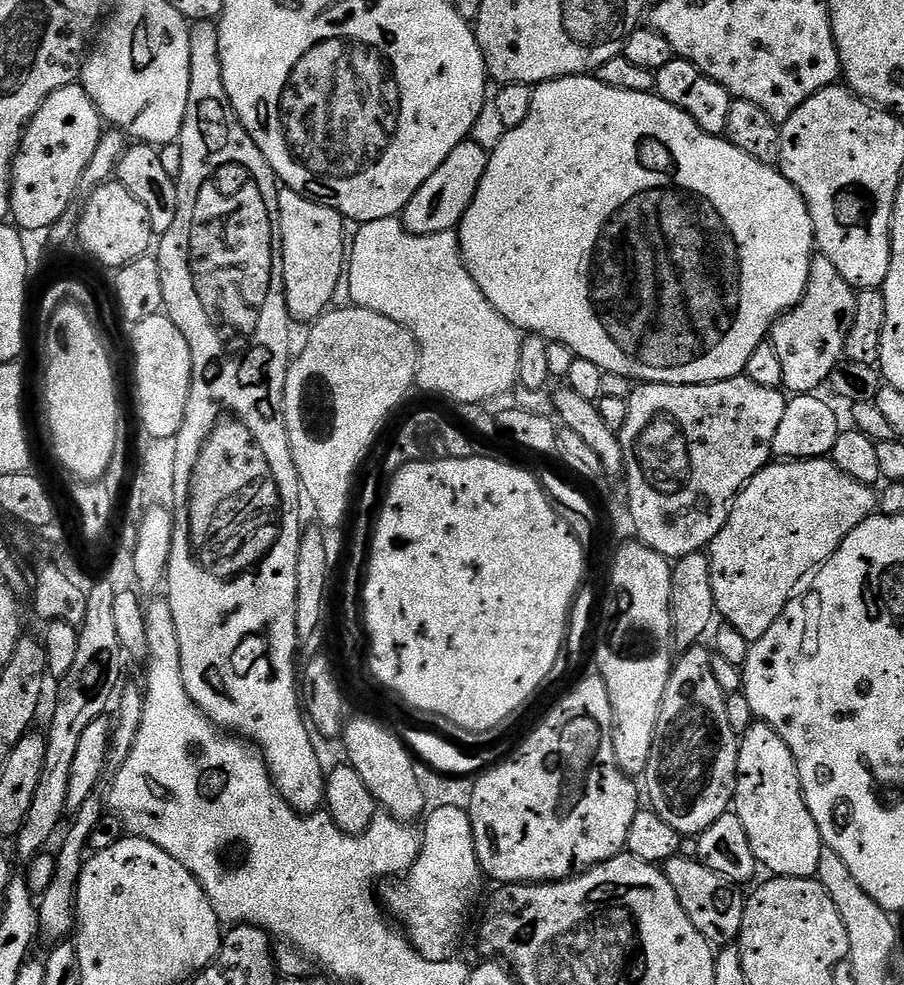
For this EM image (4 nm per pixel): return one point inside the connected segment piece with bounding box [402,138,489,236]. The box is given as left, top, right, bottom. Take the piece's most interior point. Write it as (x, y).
(442, 200)

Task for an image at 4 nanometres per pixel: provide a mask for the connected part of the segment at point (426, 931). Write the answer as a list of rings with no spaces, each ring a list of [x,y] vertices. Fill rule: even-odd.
[[[440,804],[431,812],[432,809],[423,821],[420,857],[406,874],[389,879],[383,885],[382,904],[387,915],[402,926],[408,941],[422,958],[449,962],[460,948],[468,915],[480,896],[482,873],[467,807]]]

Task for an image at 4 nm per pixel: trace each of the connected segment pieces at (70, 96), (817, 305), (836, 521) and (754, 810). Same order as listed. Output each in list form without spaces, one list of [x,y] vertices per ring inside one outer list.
[[[77,82],[62,86],[62,90],[54,90],[54,94],[50,94],[50,98],[46,98],[46,102],[42,102],[42,106],[25,128],[24,137],[20,140],[20,148],[12,159],[12,193],[10,194],[12,210],[10,216],[17,229],[23,230],[25,233],[40,231],[43,233],[52,228],[54,222],[58,222],[58,218],[61,218],[67,208],[77,199],[76,192],[81,191],[83,171],[94,157],[101,135],[100,111],[94,106],[90,94],[86,94],[83,84]]]
[[[819,254],[813,255],[810,266],[810,278],[804,296],[792,309],[776,319],[770,333],[770,342],[774,350],[778,350],[778,358],[782,362],[783,387],[792,394],[812,394],[816,387],[827,385],[828,375],[845,359],[844,347],[850,334],[850,326],[856,313],[857,289],[852,288],[842,274],[838,274],[834,262]]]
[[[831,459],[790,460],[770,462],[744,489],[736,495],[728,510],[726,526],[710,545],[707,553],[710,562],[710,582],[714,586],[714,602],[719,619],[734,626],[742,638],[756,641],[768,630],[789,600],[797,595],[800,583],[807,581],[842,546],[846,534],[873,515],[878,508],[878,496],[869,485],[842,474]]]
[[[761,722],[749,723],[748,729],[739,737],[740,753],[738,754],[738,770],[736,771],[736,799],[734,801],[734,811],[736,817],[742,822],[742,826],[746,826],[746,838],[750,838],[750,846],[756,855],[757,865],[769,868],[772,876],[793,876],[794,878],[802,878],[803,880],[815,877],[818,870],[818,862],[820,861],[820,853],[822,851],[822,841],[820,831],[814,822],[814,818],[807,808],[807,802],[804,801],[803,788],[800,785],[799,770],[797,768],[794,754],[791,753],[790,746],[782,740],[774,729],[768,724]]]

